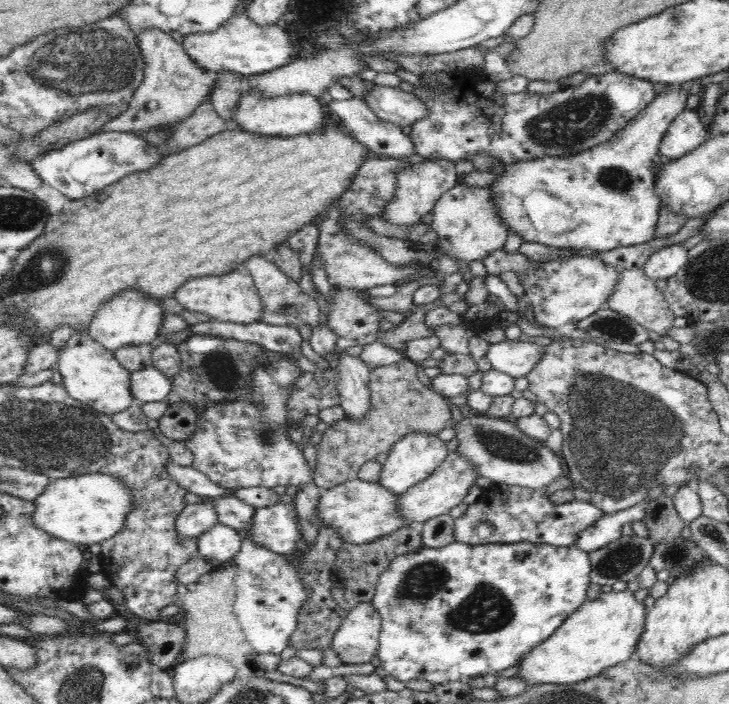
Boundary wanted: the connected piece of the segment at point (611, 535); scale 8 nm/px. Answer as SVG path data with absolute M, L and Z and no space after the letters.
M644 499L626 510L616 511L616 514L604 515L596 519L592 526L587 526L578 533L575 545L589 553L617 541L622 536L623 524L643 520L649 502Z

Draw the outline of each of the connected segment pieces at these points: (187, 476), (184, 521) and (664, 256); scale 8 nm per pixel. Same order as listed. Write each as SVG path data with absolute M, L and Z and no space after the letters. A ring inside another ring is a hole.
M170 458L165 467L167 468L165 471L169 474L171 480L177 482L187 492L192 492L192 494L210 498L233 494L233 491L230 492L230 489L214 484L208 476L192 466L180 466Z
M200 502L186 505L175 521L176 532L180 538L197 538L218 523L218 517L209 502Z
M681 243L657 250L648 257L642 269L654 281L667 280L686 264L687 252Z

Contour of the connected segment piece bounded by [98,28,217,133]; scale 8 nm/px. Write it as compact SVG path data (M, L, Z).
M148 28L137 35L138 46L144 61L141 85L133 94L128 110L107 122L98 130L116 132L150 132L175 126L192 116L202 103L209 102L210 89L217 74L200 67L170 33L159 28Z

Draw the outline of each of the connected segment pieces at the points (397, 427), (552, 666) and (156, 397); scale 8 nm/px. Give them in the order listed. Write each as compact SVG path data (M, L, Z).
M403 358L394 364L371 370L367 384L371 398L369 413L357 421L346 416L346 419L342 418L336 424L329 425L322 434L318 448L315 448L313 479L318 488L325 490L358 478L362 465L375 460L380 452L389 451L408 434L438 434L445 428L451 428L449 402L440 393L420 383L416 367L416 363L409 358Z
M629 589L601 593L594 600L586 599L556 630L548 640L532 648L522 658L518 677L528 685L576 684L602 674L606 668L616 666L635 657L638 642L644 634L646 609L636 601Z
M151 365L131 374L129 389L140 403L165 401L172 388L171 380Z

